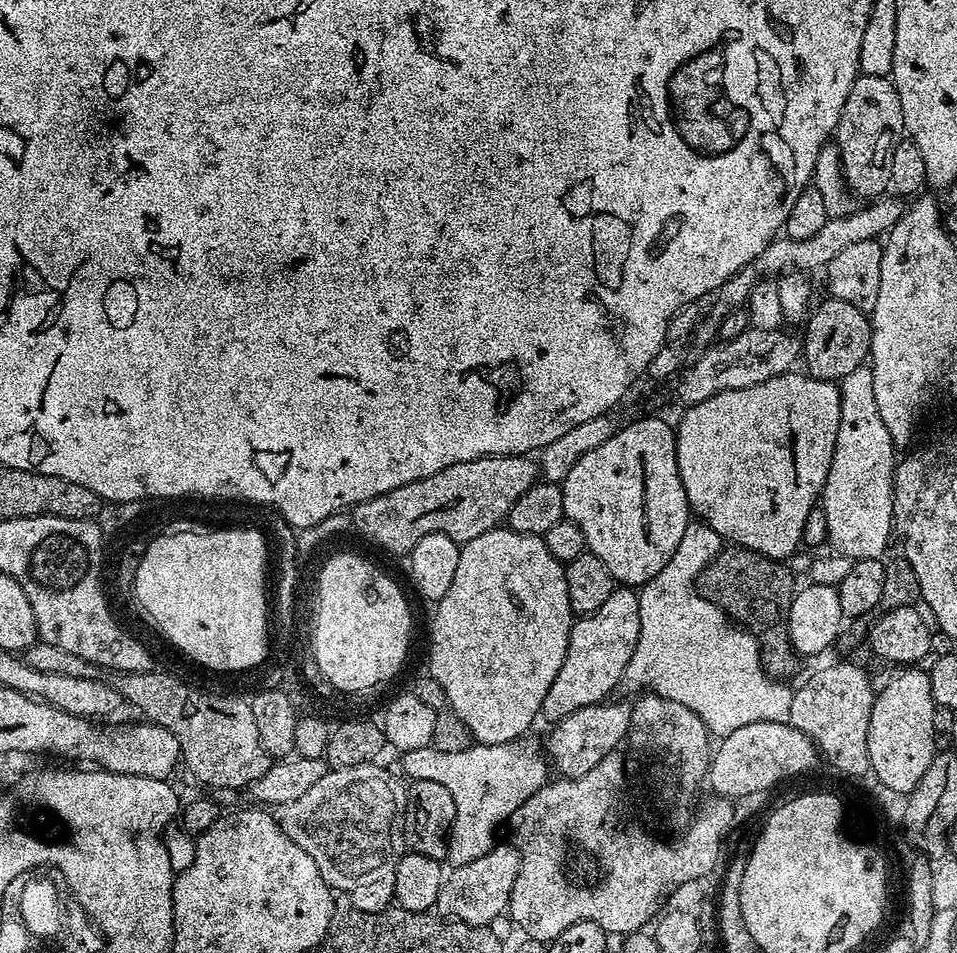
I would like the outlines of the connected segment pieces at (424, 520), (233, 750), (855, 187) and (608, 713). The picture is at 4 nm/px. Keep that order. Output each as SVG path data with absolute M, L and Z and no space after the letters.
M531 455L523 456L483 456L482 458L474 458L470 462L458 462L454 466L446 466L446 470L438 470L438 474L430 474L421 480L410 482L406 486L398 486L394 490L390 490L386 494L378 494L378 498L370 498L366 502L357 504L351 509L351 527L361 532L366 539L372 544L377 544L384 552L389 552L392 556L407 557L410 550L414 550L414 546L418 546L418 542L422 542L422 538L426 538L426 534L446 534L446 538L454 538L456 544L465 544L470 542L470 538L478 538L478 534L486 534L490 530L501 527L507 521L511 507L518 502L518 498L526 494L526 490L530 490L532 484L538 480L538 464Z
M159 670L122 672L113 675L110 683L114 690L118 690L121 701L128 703L129 700L144 715L141 717L145 721L170 730L170 734L178 738L183 767L188 767L193 778L201 780L206 787L216 788L215 790L244 790L266 774L270 757L258 738L258 722L254 722L254 710L247 699L243 700L240 696L219 696L216 692L203 692L202 689L191 688L186 681Z
M857 75L854 86L850 86L850 94L846 98L846 106L842 106L842 114L838 118L838 126L834 133L834 143L840 152L840 171L847 190L853 197L879 198L889 191L888 163L897 140L905 135L902 118L902 102L898 98L898 90L888 76Z
M615 700L591 704L551 725L552 733L548 736L546 756L551 767L560 771L557 773L561 777L573 780L588 774L594 770L594 766L598 766L598 762L602 762L602 758L613 755L617 751L616 747L627 741L632 730L632 704Z

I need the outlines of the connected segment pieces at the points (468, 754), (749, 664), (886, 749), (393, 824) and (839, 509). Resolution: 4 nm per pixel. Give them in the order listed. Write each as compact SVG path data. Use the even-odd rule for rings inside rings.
M527 740L510 744L473 743L472 747L466 750L458 750L458 754L446 754L429 746L410 750L399 757L400 764L404 767L404 772L408 775L409 781L442 782L442 786L446 786L446 790L450 790L450 795L454 798L456 817L454 818L452 833L448 839L447 858L447 863L452 868L466 866L466 862L474 862L477 858L482 858L482 854L490 854L490 850L495 848L498 843L496 827L503 820L505 823L512 817L518 810L518 806L522 806L522 802L526 802L526 798L530 798L530 794L534 794L542 785L548 783L550 779L549 761L542 755L541 749L540 752L536 749L534 741Z
M688 523L686 534L682 534L682 542L678 542L678 550L670 554L670 562L666 562L666 566L662 566L662 570L658 570L658 574L654 574L654 578L650 578L650 582L639 589L638 646L634 646L634 654L619 683L619 687L628 692L640 694L647 690L694 710L694 714L702 718L709 733L716 738L734 734L734 730L742 730L742 726L750 726L750 722L787 721L793 694L793 689L787 688L787 683L773 679L764 672L760 645L751 631L733 623L727 612L698 591L700 571L719 554L721 547L720 535L709 524Z
M908 666L884 689L879 689L870 714L868 749L870 772L881 784L908 795L922 782L926 766L938 751L936 745L936 712L938 705L930 690L930 678L920 666Z
M373 762L370 764L358 764L353 766L353 768L328 771L314 786L310 787L310 790L306 791L306 794L302 795L302 798L297 798L294 802L283 805L282 811L278 816L280 829L283 830L295 844L302 846L302 850L306 850L306 854L310 854L310 858L314 858L314 866L318 866L318 870L322 874L322 878L328 884L328 887L337 893L345 892L345 894L352 899L349 900L351 907L357 908L358 910L366 910L367 912L381 912L381 910L389 907L389 905L393 903L394 874L398 870L400 857L403 856L406 851L404 842L404 807L406 806L408 794L403 783L400 785L386 769L379 768L378 765L379 763Z
M865 366L846 374L838 381L840 390L840 421L838 438L834 442L834 458L830 462L830 474L826 474L824 491L820 493L819 507L826 514L827 543L833 544L841 556L848 556L853 562L858 560L878 560L885 555L888 539L894 536L892 515L894 514L894 482L896 481L897 449L878 414L878 402L874 399L874 378L871 367Z

